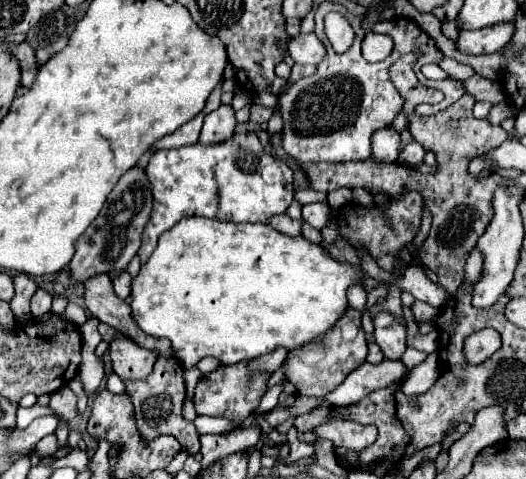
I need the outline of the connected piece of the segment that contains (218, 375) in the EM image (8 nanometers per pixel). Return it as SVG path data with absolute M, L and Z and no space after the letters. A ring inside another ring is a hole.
M245 361L239 365L221 365L213 373L209 373L207 379L201 377L201 381L197 383L195 397L193 397L195 409L199 415L225 417L225 419L233 421L235 425L241 425L247 419L247 415L251 415L255 405L259 405L259 401L265 393L267 379L269 379L267 373L249 373Z

